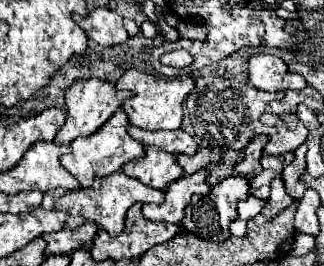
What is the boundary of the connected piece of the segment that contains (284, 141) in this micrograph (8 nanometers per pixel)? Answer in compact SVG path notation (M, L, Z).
M264 113L262 123L278 129L278 133L272 135L268 139L268 145L264 147L264 153L268 155L284 155L288 151L296 151L308 137L304 123L300 123L300 119L294 113L286 113L286 115Z

